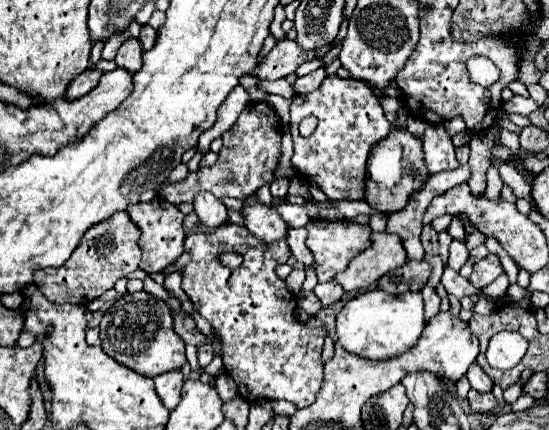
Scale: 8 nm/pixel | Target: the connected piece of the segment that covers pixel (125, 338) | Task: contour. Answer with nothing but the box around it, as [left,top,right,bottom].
[101,290,187,378]

